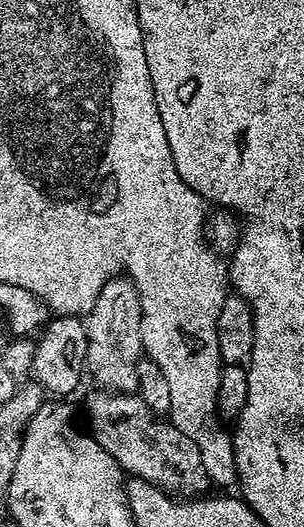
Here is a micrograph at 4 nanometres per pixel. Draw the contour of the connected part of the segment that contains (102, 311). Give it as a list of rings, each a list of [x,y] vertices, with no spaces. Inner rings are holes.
[[[114,277],[99,293],[99,301],[84,320],[87,341],[85,366],[93,374],[98,388],[133,393],[138,390],[139,365],[143,360],[141,346],[141,298],[132,279]]]

